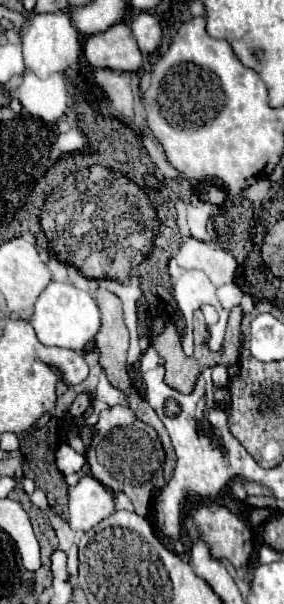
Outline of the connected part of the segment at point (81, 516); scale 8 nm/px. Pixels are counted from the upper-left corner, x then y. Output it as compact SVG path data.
M82 476L68 496L68 522L74 530L90 530L114 512L114 494L92 476Z

